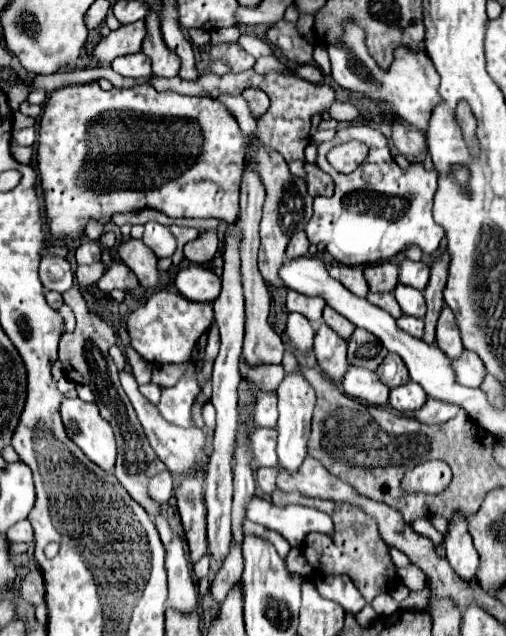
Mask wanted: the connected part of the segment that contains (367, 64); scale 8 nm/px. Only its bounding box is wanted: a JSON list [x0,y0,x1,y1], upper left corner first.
[328,23,440,131]

